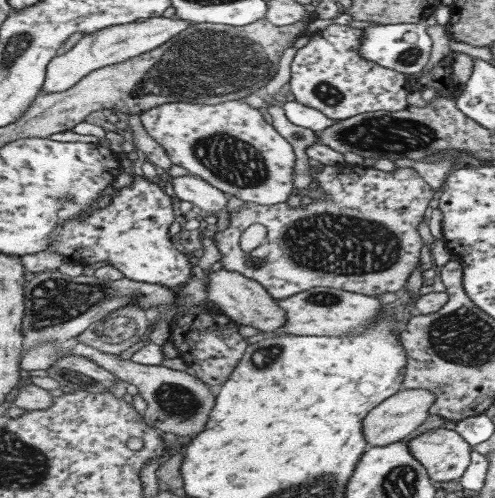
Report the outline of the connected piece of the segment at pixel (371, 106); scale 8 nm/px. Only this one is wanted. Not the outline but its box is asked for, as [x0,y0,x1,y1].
[288,24,409,122]

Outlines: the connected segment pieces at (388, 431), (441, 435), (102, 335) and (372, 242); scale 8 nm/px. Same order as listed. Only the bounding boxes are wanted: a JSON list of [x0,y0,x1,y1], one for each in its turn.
[[361,389,433,447],[407,428,473,482],[75,304,149,355],[211,164,433,300]]

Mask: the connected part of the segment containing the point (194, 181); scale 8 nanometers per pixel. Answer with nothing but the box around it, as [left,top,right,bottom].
[171,175,228,212]

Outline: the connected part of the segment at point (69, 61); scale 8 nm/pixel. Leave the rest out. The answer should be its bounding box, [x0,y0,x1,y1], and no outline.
[39,17,192,94]

